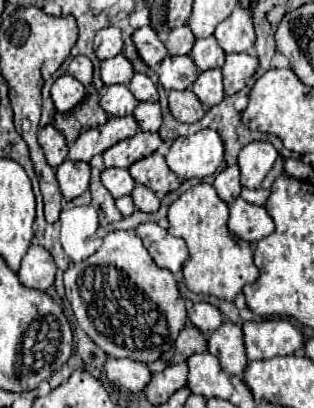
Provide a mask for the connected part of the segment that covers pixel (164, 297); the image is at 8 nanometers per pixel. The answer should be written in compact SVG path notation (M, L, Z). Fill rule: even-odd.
M112 230L104 236L104 244L90 258L80 264L72 264L64 272L66 298L72 304L78 326L88 334L88 338L98 344L112 358L130 358L144 364L158 360L164 352L172 348L178 332L186 326L186 302L180 296L178 284L170 270L158 268L152 256L144 248L142 240L134 230Z

